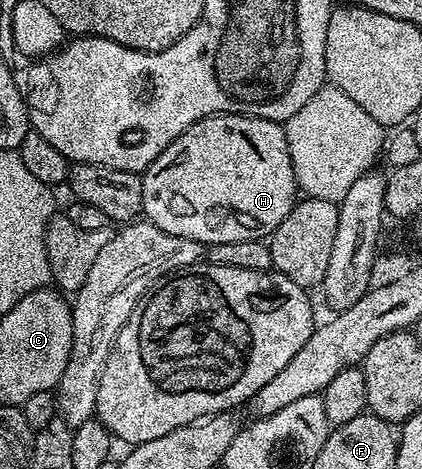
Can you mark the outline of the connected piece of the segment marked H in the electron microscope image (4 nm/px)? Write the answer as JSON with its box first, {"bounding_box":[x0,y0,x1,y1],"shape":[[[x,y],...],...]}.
{"bounding_box":[141,114,297,246],"shape":[[[220,114],[218,116],[206,116],[199,120],[189,130],[185,130],[175,139],[152,164],[141,173],[143,178],[143,210],[142,215],[150,220],[153,226],[165,230],[165,234],[177,234],[181,238],[195,240],[198,244],[210,246],[221,242],[245,242],[246,240],[262,240],[270,237],[272,232],[285,222],[289,210],[297,202],[297,187],[294,178],[293,162],[290,160],[289,146],[286,144],[284,125],[274,120],[266,120],[260,116],[236,116],[234,114]]]}

